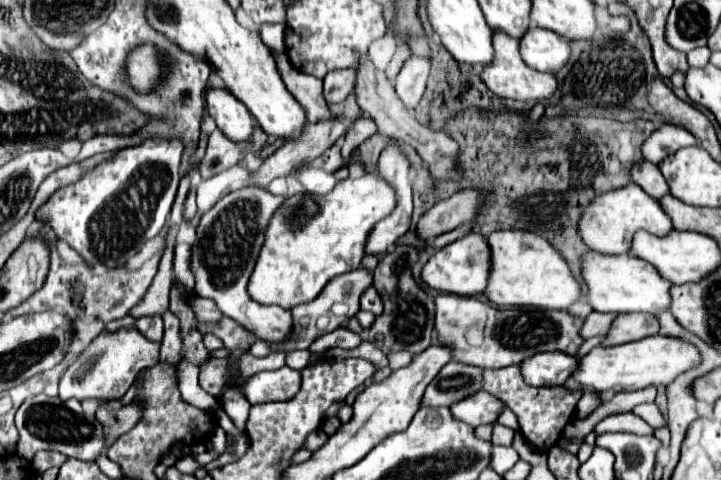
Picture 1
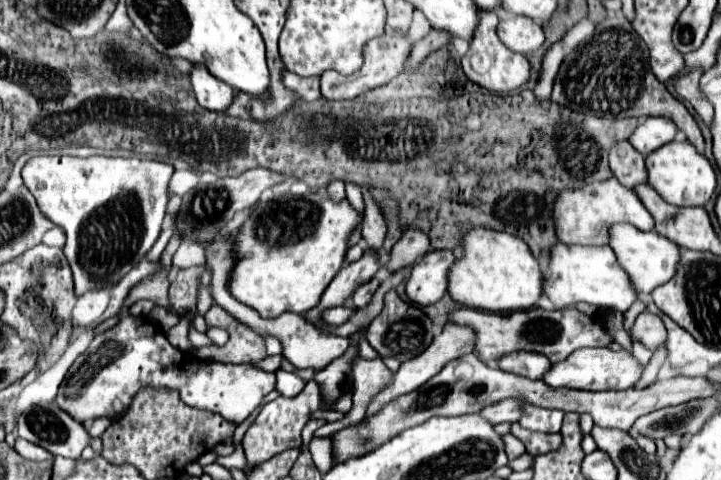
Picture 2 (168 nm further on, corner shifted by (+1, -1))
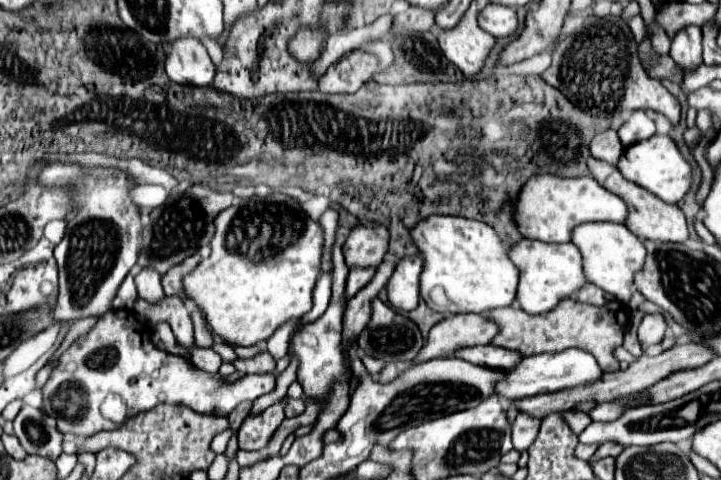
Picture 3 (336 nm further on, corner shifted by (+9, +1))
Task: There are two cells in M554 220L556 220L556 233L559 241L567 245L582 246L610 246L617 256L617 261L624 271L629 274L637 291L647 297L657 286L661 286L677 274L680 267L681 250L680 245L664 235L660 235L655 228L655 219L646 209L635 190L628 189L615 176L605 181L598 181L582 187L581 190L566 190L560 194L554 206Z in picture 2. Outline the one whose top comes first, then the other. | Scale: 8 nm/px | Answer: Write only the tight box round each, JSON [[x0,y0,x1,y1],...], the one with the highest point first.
[[554,176,655,246],[609,223,682,297]]

